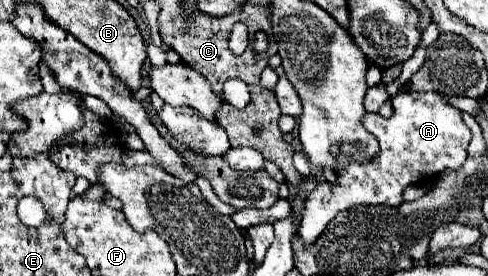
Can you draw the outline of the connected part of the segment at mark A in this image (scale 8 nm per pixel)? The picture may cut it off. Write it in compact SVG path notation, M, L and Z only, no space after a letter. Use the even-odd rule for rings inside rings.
M399 92L393 102L393 116L381 118L367 112L363 126L377 136L379 154L373 162L355 162L341 152L339 144L331 146L331 156L339 160L335 166L335 182L321 182L305 202L299 234L305 244L313 244L327 224L343 210L353 206L401 206L403 190L421 184L423 178L457 170L467 160L471 130L461 120L461 112L449 106L439 92Z

